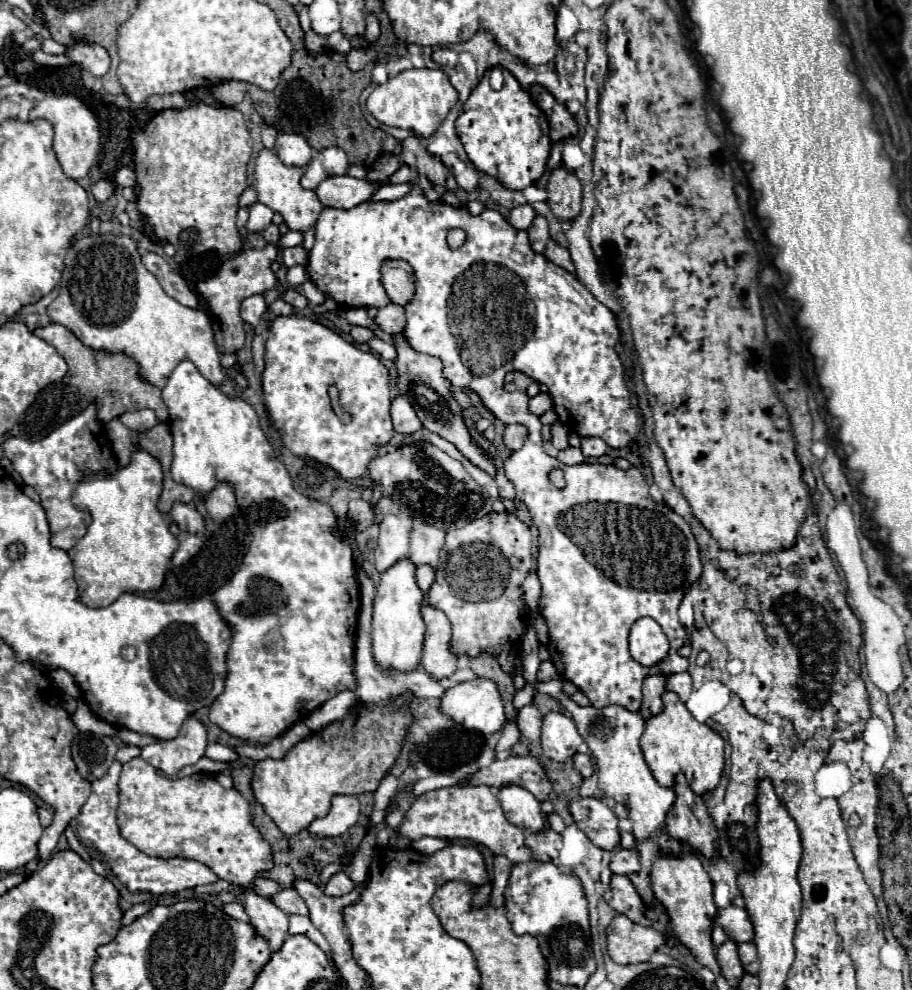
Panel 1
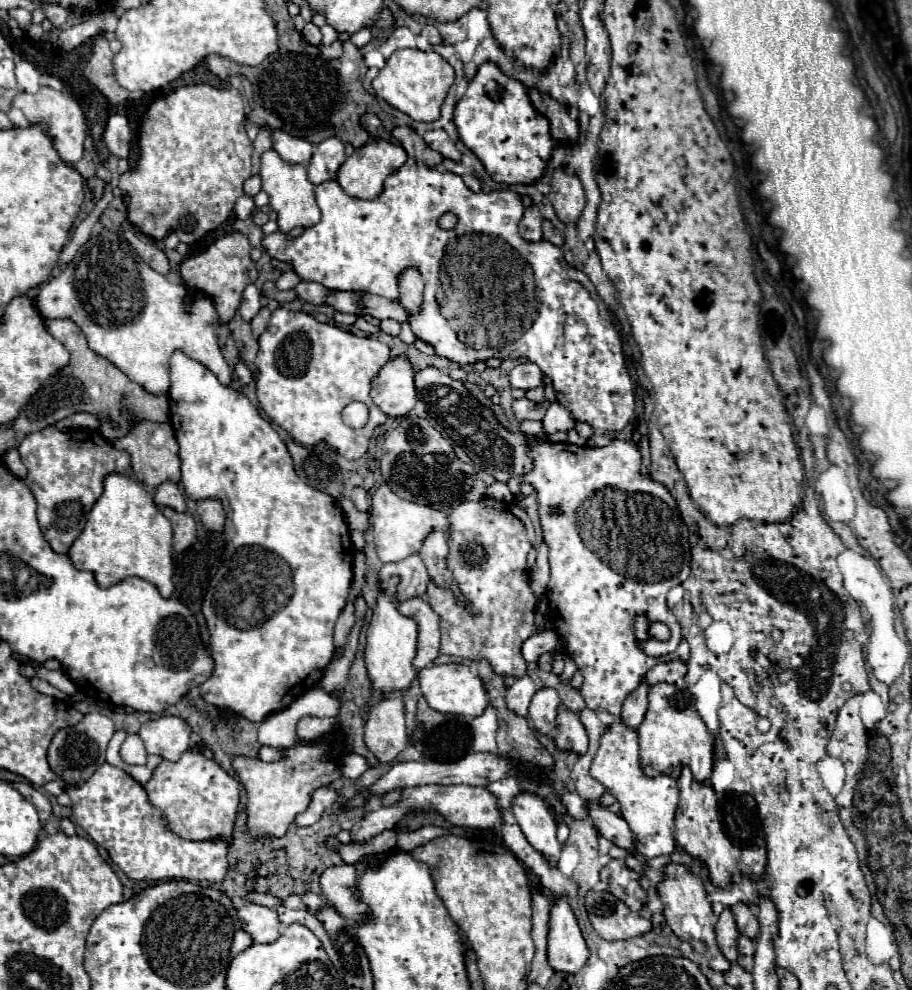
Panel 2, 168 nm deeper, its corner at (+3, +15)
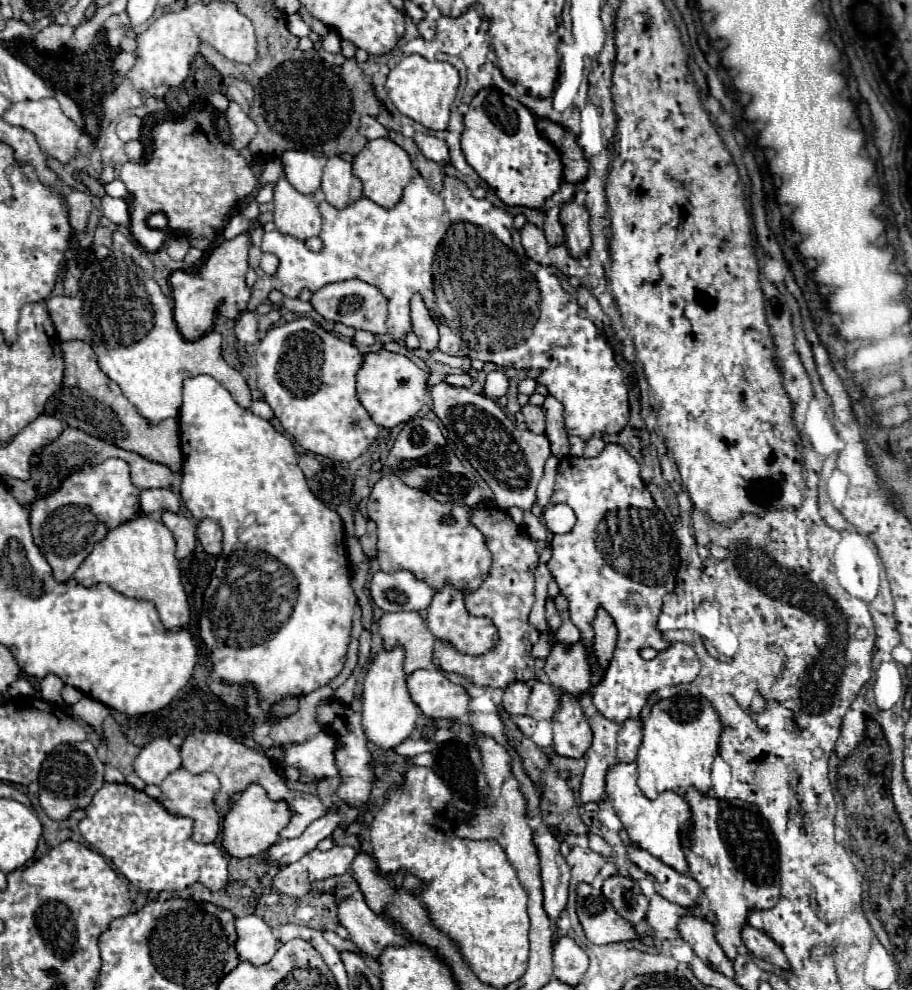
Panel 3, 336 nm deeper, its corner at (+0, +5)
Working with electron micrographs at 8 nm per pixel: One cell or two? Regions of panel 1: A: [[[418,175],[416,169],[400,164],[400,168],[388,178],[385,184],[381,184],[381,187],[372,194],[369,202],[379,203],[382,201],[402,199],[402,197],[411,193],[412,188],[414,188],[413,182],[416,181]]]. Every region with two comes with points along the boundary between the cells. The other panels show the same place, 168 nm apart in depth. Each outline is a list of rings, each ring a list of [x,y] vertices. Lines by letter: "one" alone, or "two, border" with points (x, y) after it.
A: two, border (412, 183), (408, 181), (400, 183), (388, 182), (385, 184)

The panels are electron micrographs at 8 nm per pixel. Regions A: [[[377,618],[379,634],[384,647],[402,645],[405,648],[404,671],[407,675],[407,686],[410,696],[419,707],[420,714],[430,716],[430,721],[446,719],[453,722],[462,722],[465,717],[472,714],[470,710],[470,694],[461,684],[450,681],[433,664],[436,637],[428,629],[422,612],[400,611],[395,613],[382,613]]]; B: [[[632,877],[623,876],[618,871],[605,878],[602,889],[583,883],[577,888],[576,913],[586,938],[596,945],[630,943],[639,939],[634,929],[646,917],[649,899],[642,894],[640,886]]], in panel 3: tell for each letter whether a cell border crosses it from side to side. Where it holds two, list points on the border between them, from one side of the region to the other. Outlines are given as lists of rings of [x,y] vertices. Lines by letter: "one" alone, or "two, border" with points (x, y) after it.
A: two, border (435, 668), (420, 668), (407, 675)
B: two, border (601, 890), (601, 893), (611, 905), (625, 919), (635, 924)

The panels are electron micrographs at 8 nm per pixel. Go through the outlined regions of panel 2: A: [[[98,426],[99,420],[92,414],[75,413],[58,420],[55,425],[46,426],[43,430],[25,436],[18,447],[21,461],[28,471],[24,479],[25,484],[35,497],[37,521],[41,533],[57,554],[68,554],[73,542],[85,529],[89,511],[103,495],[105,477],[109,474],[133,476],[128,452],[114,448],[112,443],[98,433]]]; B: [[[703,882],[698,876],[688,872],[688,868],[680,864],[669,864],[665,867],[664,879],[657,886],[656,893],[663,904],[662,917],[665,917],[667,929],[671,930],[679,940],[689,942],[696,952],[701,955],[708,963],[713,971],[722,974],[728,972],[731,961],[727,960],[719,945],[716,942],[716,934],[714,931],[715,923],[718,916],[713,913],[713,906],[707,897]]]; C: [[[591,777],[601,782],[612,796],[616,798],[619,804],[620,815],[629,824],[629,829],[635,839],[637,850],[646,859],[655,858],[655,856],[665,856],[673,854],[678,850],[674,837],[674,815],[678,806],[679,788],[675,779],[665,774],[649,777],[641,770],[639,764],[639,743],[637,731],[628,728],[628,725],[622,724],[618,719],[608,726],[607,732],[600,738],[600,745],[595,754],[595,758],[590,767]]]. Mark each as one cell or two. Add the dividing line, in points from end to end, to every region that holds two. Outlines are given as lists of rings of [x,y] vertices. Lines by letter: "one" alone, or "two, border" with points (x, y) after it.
A: two, border (54, 426), (61, 430), (84, 428), (97, 431)
B: one
C: one

